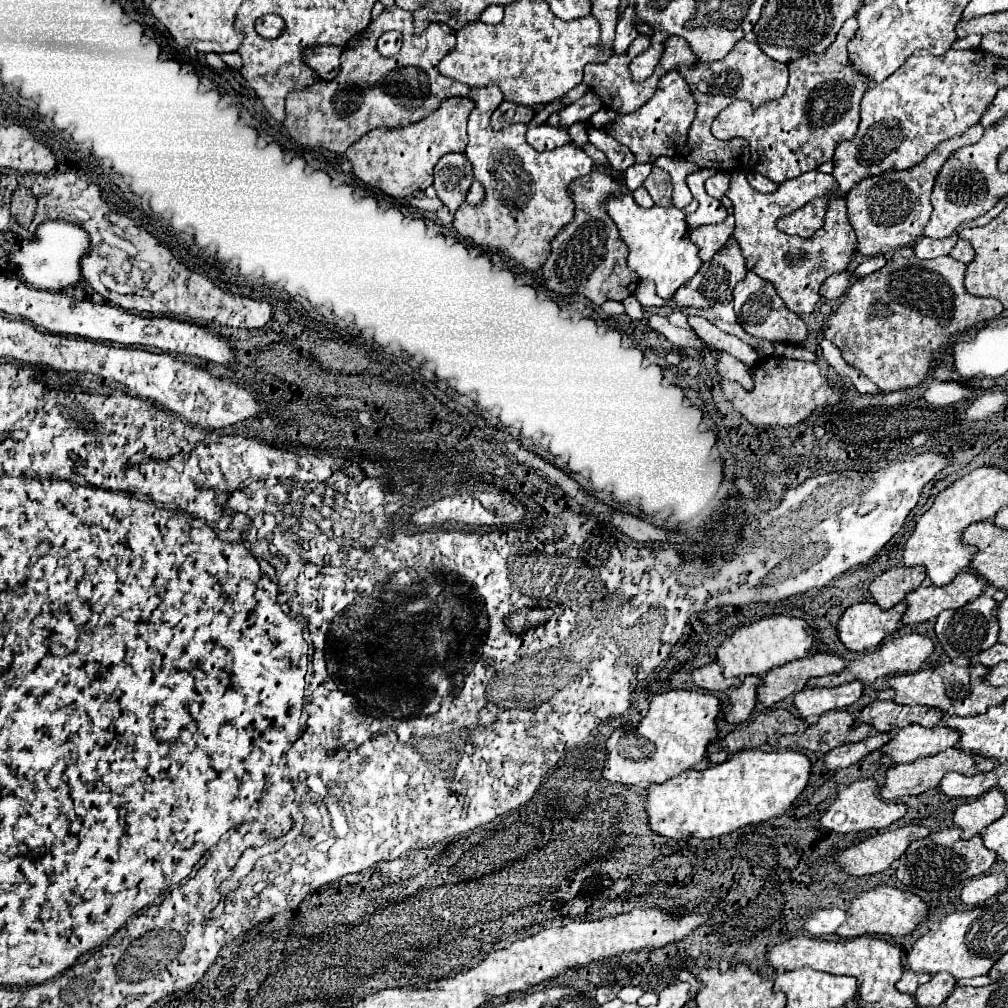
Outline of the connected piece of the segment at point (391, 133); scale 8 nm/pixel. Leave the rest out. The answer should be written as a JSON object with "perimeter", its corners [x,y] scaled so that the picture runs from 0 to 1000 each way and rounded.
{"perimeter":[[[444,97],[429,115],[413,123],[367,129],[343,149],[343,157],[349,161],[349,171],[365,185],[377,187],[381,192],[391,196],[407,194],[413,188],[423,188],[429,185],[429,169],[440,153],[462,151],[462,119],[468,107],[470,103],[466,97]]]}

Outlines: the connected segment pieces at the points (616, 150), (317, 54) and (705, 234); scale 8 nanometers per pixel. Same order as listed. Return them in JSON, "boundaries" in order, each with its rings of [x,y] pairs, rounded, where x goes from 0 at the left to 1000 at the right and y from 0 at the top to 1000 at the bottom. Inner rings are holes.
{"boundaries":[[[[587,125],[587,131],[583,131],[583,137],[585,137],[585,141],[593,149],[597,149],[601,153],[601,157],[605,159],[605,163],[607,163],[609,169],[619,171],[623,165],[629,165],[631,163],[631,155],[619,143],[615,143],[613,139],[609,139],[607,135],[603,135],[603,131],[591,129]]],[[[313,46],[306,50],[306,65],[310,65],[319,79],[329,79],[337,71],[337,54],[339,48],[331,46]]],[[[724,210],[722,216],[718,218],[718,222],[685,226],[685,238],[694,246],[696,258],[702,260],[720,242],[720,238],[724,236],[726,230],[728,230],[728,214]]]]}

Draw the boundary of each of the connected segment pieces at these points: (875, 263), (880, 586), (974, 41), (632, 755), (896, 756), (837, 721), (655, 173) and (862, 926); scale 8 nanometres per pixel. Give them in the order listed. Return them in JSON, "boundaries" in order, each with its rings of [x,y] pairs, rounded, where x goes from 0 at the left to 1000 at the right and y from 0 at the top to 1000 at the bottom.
{"boundaries":[[[[865,254],[865,256],[857,258],[855,262],[851,262],[851,266],[847,268],[847,272],[849,272],[851,276],[855,276],[855,274],[859,274],[859,272],[863,272],[863,270],[873,268],[877,262],[879,262],[879,258],[877,258],[875,254]]],[[[889,562],[879,565],[863,579],[863,589],[877,605],[881,605],[895,597],[903,587],[907,587],[917,573],[919,565],[913,562]]],[[[963,34],[956,38],[951,38],[950,42],[946,44],[946,49],[962,50],[971,48],[974,37],[969,34]]],[[[665,685],[649,690],[643,708],[631,720],[613,722],[603,732],[599,772],[605,776],[643,782],[647,776],[657,778],[677,764],[700,764],[704,760],[700,742],[712,732],[712,708],[712,692],[700,687]]],[[[903,718],[887,726],[885,734],[873,746],[883,750],[889,758],[895,758],[940,744],[950,734],[952,734],[952,726],[948,722],[940,722],[940,720],[917,722],[911,718]]],[[[825,704],[825,706],[815,708],[810,718],[804,718],[800,722],[800,726],[796,726],[796,728],[778,728],[778,730],[772,730],[768,736],[762,734],[762,738],[770,738],[772,742],[786,742],[786,744],[792,744],[792,742],[796,744],[798,742],[798,744],[819,748],[819,746],[823,746],[829,740],[835,740],[839,736],[853,736],[863,726],[865,726],[865,720],[863,718],[849,718],[847,710],[841,704]]],[[[647,165],[647,171],[641,177],[639,185],[653,204],[667,204],[667,179],[663,171]]],[[[871,879],[861,885],[855,885],[851,891],[845,893],[841,901],[841,917],[835,917],[829,927],[835,931],[849,931],[857,927],[883,927],[883,929],[899,929],[905,927],[915,913],[921,911],[921,897],[905,887],[883,879]]]]}

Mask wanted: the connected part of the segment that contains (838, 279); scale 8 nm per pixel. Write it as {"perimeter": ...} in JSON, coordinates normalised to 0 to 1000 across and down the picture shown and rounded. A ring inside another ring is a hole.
{"perimeter":[[[835,270],[835,272],[829,272],[829,274],[823,274],[815,286],[813,286],[813,292],[819,296],[819,298],[829,298],[833,296],[843,284],[843,270]]]}

